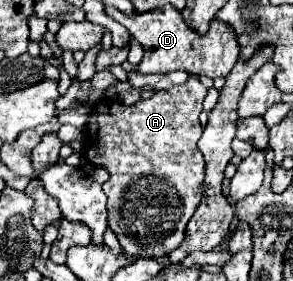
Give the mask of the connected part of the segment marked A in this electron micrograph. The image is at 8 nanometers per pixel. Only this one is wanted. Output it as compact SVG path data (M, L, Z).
M188 77L184 85L158 91L130 107L118 99L102 99L90 109L84 133L86 159L94 167L104 167L110 173L110 179L102 185L108 197L108 229L118 237L122 251L128 257L164 257L184 241L186 225L202 201L204 191L202 153L198 151L196 143L204 131L198 115L202 113L206 93L208 89L200 83L198 77Z

